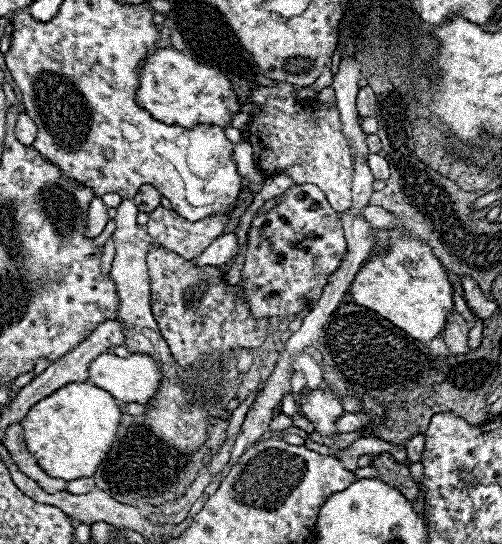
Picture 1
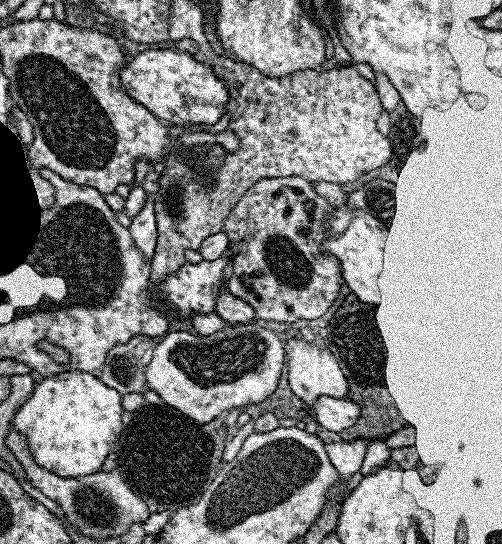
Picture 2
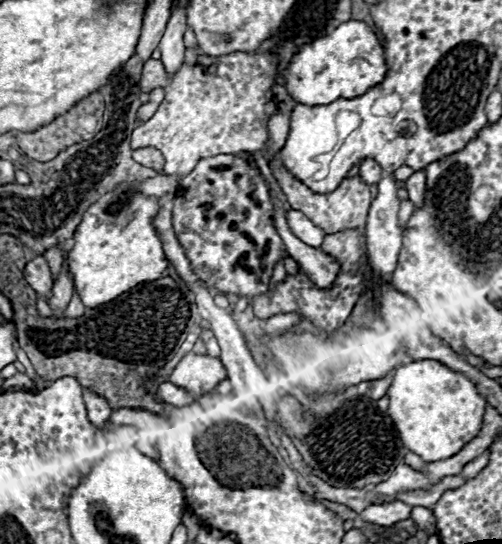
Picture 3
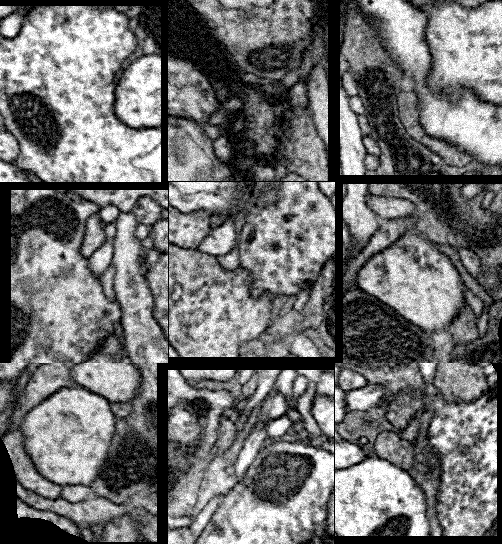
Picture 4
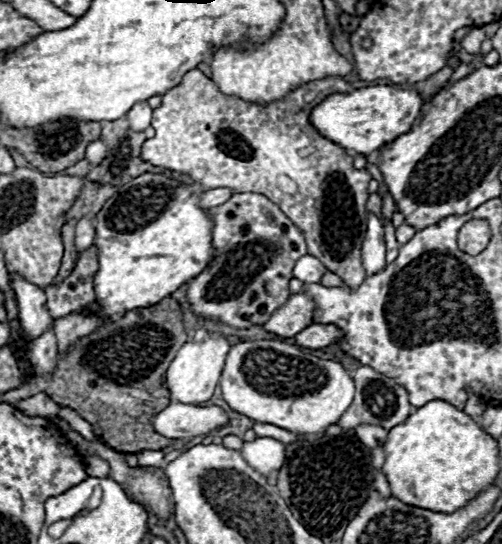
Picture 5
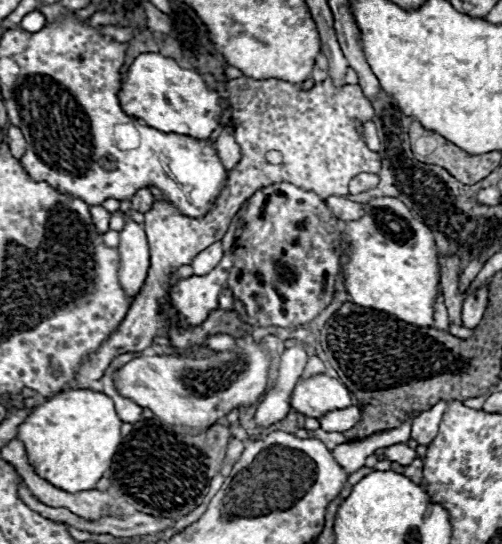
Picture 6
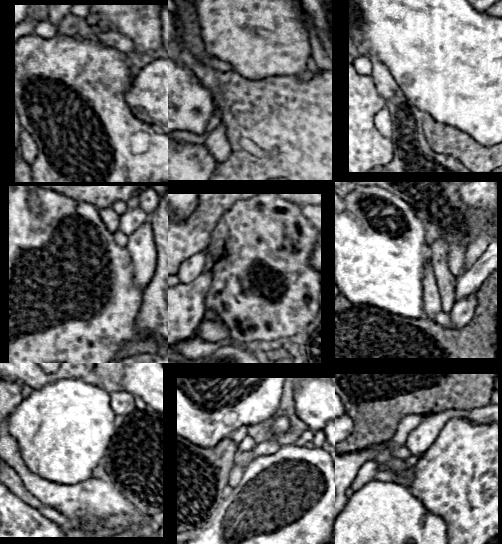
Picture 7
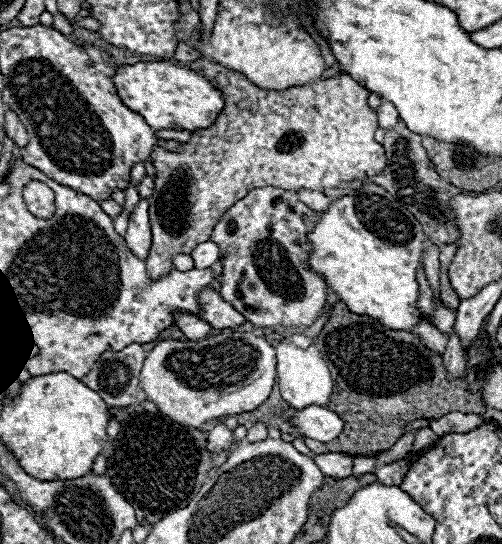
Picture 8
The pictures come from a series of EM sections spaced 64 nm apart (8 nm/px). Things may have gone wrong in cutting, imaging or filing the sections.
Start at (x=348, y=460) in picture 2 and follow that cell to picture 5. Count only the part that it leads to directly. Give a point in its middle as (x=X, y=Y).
(x=155, y=460)

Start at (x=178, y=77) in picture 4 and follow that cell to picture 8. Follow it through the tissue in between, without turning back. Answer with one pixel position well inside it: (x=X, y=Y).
(x=170, y=97)

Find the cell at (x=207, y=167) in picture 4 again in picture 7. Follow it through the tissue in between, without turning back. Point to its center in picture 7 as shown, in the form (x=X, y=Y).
(x=75, y=108)

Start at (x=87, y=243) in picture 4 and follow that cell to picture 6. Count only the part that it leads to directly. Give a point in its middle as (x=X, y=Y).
(x=101, y=218)

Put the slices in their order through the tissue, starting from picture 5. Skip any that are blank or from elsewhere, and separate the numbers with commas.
5, 8, 2, 7, 6, 3, 1, 4

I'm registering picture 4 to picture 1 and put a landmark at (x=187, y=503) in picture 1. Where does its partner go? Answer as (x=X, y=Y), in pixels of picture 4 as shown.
(x=196, y=509)

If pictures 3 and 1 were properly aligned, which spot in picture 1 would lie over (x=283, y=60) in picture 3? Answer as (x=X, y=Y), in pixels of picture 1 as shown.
(x=234, y=88)

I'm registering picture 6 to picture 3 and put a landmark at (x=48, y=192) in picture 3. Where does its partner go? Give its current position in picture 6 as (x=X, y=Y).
(x=467, y=214)

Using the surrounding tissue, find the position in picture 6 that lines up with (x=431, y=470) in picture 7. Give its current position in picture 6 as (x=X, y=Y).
(x=435, y=459)

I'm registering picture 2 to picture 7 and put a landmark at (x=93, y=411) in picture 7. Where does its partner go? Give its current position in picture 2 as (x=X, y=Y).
(x=104, y=406)

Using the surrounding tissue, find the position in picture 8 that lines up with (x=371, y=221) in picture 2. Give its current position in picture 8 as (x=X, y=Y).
(x=366, y=235)

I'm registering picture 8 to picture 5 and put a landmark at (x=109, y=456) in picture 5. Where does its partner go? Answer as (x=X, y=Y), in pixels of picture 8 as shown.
(x=376, y=465)

